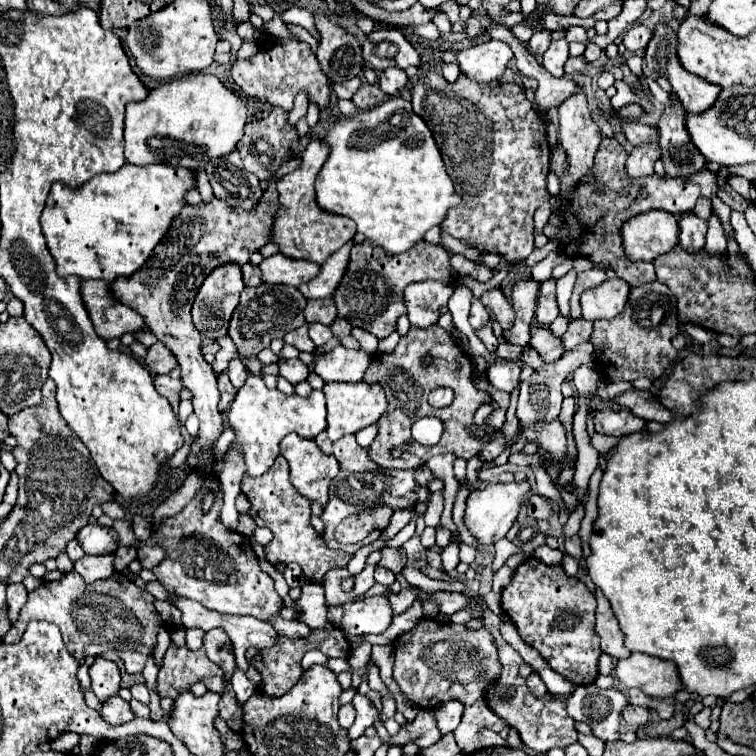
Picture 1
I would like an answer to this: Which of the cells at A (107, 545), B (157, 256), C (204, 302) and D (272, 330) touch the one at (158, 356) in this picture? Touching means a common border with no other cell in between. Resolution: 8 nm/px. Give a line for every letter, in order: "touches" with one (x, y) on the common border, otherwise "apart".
A: apart
B: touches (170, 350)
C: apart
D: apart

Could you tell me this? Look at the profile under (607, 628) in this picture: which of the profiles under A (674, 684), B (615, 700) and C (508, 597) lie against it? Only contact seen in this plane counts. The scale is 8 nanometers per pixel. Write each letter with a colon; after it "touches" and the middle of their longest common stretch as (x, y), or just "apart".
A: touches (624, 658)
B: apart
C: touches (594, 623)

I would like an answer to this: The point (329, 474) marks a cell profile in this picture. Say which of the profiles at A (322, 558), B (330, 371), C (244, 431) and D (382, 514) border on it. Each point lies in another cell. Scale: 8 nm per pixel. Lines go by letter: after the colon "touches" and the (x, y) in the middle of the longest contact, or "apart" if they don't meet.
A: touches (291, 482)
B: apart
C: touches (290, 433)
D: apart

